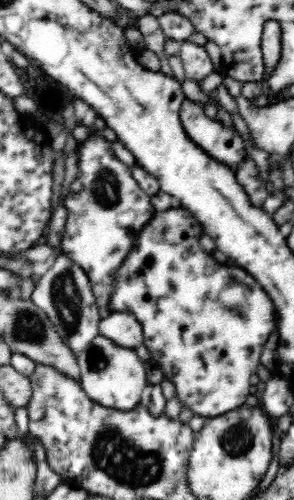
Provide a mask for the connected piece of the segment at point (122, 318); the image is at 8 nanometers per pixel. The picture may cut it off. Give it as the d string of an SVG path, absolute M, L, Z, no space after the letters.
M131 312L108 313L99 322L99 333L122 347L134 350L145 344L142 325Z

